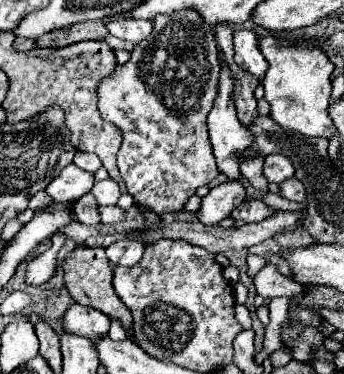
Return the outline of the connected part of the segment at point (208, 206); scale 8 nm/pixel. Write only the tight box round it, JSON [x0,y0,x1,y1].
[199,179,245,225]

